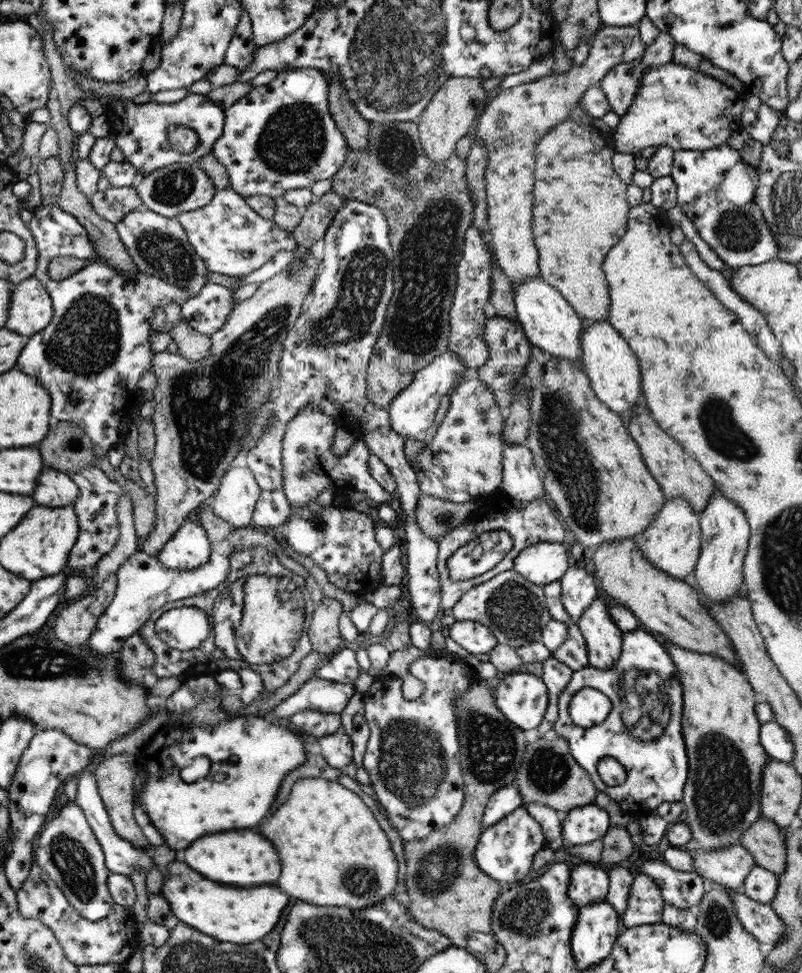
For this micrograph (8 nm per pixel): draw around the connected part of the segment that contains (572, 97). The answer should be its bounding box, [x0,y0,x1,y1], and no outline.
[472,25,646,291]

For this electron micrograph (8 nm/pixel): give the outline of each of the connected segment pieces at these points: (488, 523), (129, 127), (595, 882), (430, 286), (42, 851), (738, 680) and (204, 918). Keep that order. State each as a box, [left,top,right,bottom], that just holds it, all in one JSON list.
[[437,494,566,612],[103,93,225,176],[568,861,609,908],[331,121,474,410],[34,802,114,922],[659,637,768,852],[162,856,290,945]]

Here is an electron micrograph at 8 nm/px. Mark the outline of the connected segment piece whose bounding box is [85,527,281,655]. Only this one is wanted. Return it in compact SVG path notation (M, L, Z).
M253 527L234 529L226 540L212 544L213 551L207 564L200 569L188 571L165 568L156 557L145 554L143 551L134 552L117 570L116 596L113 597L113 601L98 621L96 632L85 644L102 655L121 650L122 645L133 634L140 632L142 625L149 620L155 610L161 609L169 602L214 590L226 580L229 574L229 559L235 552L234 550L256 548L260 544L270 551L281 550L274 534L266 529L264 531Z

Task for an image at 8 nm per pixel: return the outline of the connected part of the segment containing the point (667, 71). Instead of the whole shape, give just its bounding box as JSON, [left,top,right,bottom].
[611,61,745,156]

